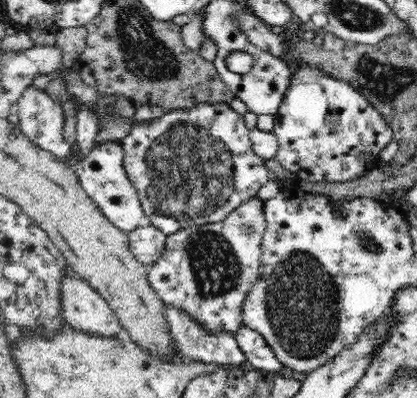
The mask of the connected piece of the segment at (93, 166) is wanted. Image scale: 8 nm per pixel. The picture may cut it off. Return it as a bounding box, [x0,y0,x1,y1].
[74,141,145,232]

